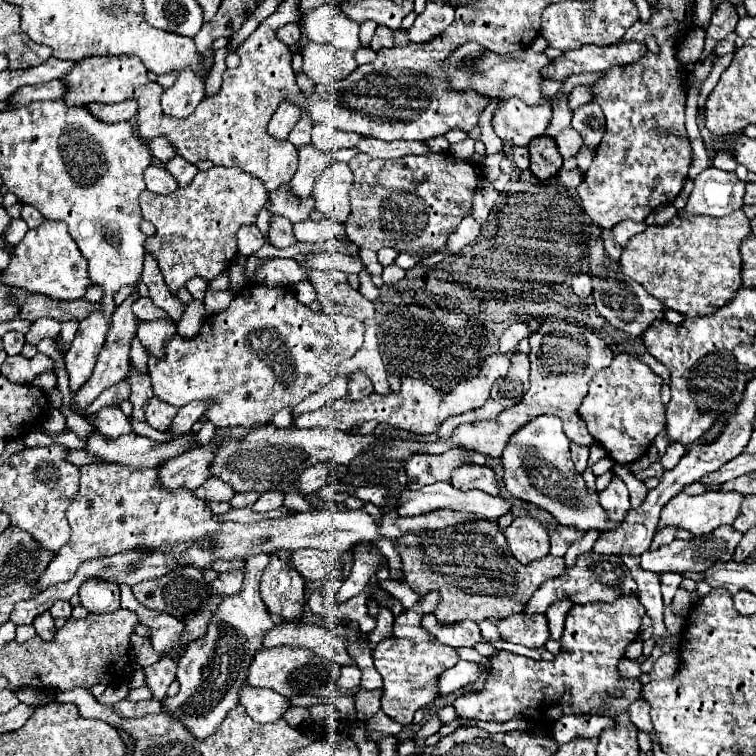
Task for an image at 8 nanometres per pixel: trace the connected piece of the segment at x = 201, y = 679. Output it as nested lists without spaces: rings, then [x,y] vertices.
[[[256,554],[246,560],[242,590],[236,596],[222,600],[208,622],[206,634],[188,644],[184,656],[178,660],[180,692],[172,698],[162,700],[162,712],[180,720],[184,728],[192,732],[192,736],[198,736],[198,740],[212,736],[224,716],[240,704],[238,694],[246,682],[246,672],[252,656],[258,648],[262,648],[266,632],[276,626],[258,592],[260,576],[268,562],[268,554]]]

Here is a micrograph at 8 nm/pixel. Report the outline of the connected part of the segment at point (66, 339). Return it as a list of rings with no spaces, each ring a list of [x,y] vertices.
[[[66,320],[66,322],[62,324],[60,338],[62,338],[62,342],[66,344],[66,346],[64,346],[66,350],[70,348],[70,342],[72,342],[72,338],[76,336],[76,332],[78,332],[78,322],[76,322],[76,320]]]

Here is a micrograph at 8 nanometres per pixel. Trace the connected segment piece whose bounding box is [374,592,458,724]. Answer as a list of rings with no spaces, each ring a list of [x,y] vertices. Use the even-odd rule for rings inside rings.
[[[438,592],[422,596],[422,602],[418,606],[408,608],[394,620],[394,638],[382,640],[374,648],[374,666],[384,678],[382,710],[400,724],[410,724],[414,712],[418,708],[424,708],[436,698],[436,678],[458,662],[456,648],[428,638],[428,632],[420,626],[422,614],[434,612],[438,600],[440,600]]]

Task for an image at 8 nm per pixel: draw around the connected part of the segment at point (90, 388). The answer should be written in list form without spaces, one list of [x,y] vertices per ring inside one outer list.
[[[134,292],[132,296],[128,296],[124,300],[124,304],[120,304],[112,316],[112,326],[106,334],[106,342],[104,342],[104,348],[102,352],[98,354],[98,360],[96,360],[96,366],[94,366],[94,372],[92,376],[80,386],[80,390],[72,396],[72,404],[76,406],[76,414],[82,414],[98,396],[102,390],[122,382],[128,378],[128,364],[130,364],[130,358],[128,358],[128,348],[130,348],[130,338],[136,334],[136,316],[132,314],[132,302],[138,298],[138,292]]]

